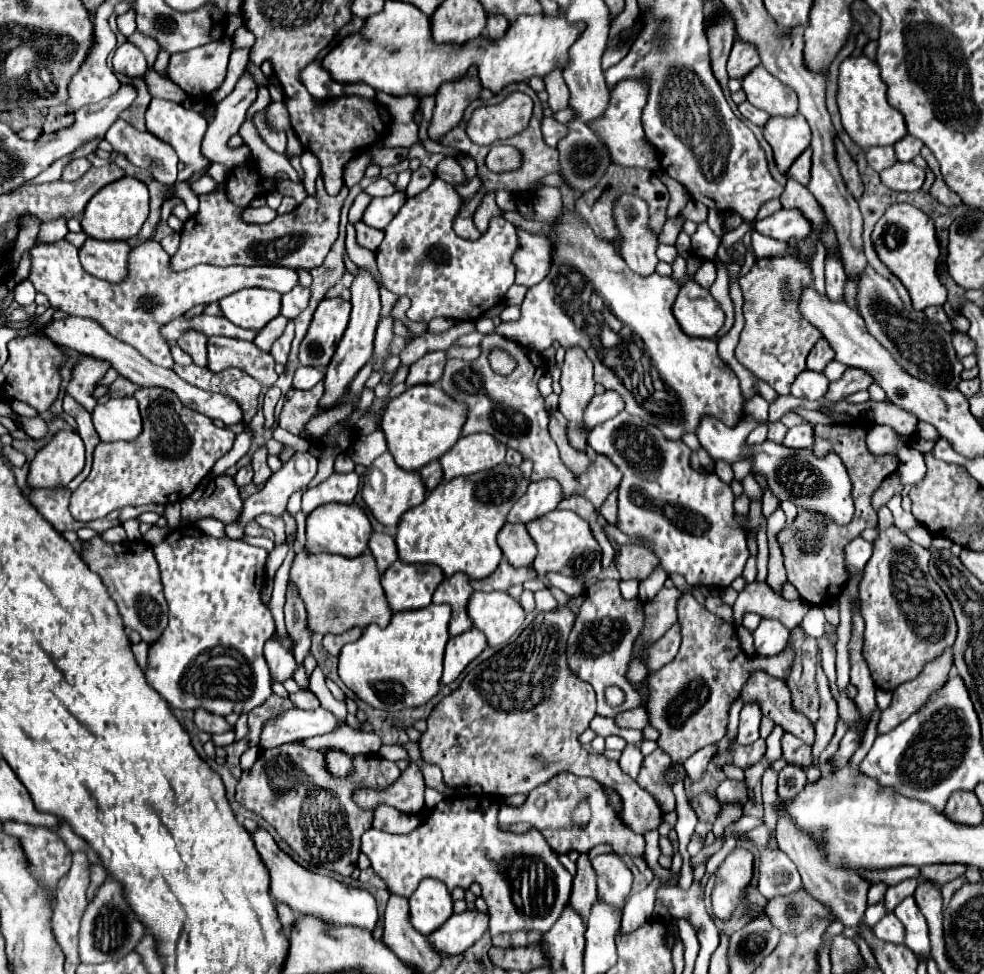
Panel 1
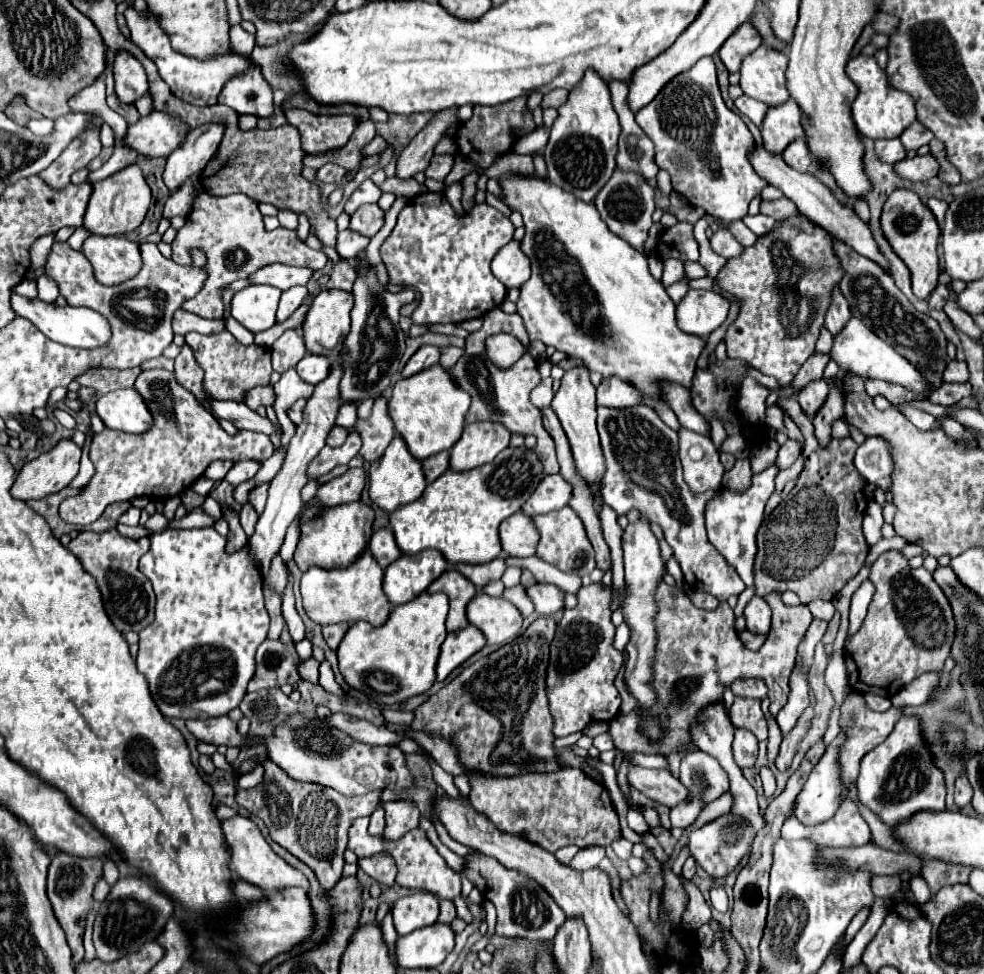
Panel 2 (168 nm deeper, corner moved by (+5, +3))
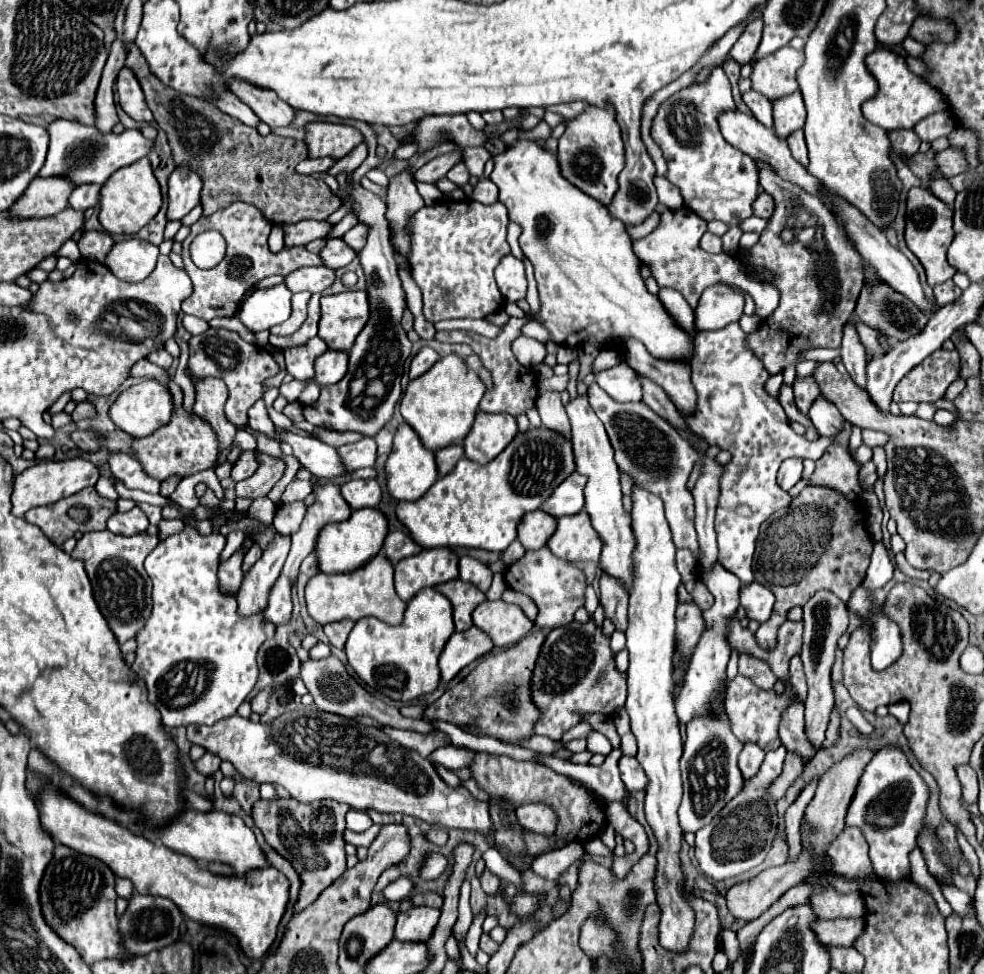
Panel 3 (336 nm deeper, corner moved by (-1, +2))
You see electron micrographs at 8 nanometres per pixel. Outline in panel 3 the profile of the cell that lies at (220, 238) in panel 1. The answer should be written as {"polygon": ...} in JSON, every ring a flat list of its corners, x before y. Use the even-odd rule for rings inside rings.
{"polygon":[[233,203,209,217,201,217,193,227,191,235,183,241,183,261,185,261,185,271,193,281,193,293,183,301,183,311,187,315,201,317,205,321,211,321,213,317,233,317,237,313,237,307,243,299,243,293,259,283,261,279,269,275,289,275,291,271,299,267,309,267,309,265,321,265,319,255,309,253,305,247,293,247,293,249,283,249,279,255,271,253,267,247,267,237,269,237,269,223,261,215,259,209,255,209,249,203],[207,229,217,229,225,239,227,239,227,255,225,259,213,267,213,269,199,269,189,255,189,245,193,239,207,231]]}

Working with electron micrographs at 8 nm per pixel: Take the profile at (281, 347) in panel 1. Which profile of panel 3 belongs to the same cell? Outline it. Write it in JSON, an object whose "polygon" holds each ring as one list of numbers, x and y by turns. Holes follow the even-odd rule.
{"polygon":[[321,337,309,339,307,345,301,347,291,347,285,349,285,363,287,363,287,373,291,373,295,379,311,379,315,369,313,363,315,359,325,353,329,347,323,343]]}

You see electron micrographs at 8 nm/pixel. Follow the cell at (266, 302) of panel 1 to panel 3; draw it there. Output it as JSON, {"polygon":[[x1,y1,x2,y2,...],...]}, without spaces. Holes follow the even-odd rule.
{"polygon":[[275,285,271,289,257,289,245,299,237,311,237,317,255,333,271,329,289,319,291,315,291,291,287,285]]}

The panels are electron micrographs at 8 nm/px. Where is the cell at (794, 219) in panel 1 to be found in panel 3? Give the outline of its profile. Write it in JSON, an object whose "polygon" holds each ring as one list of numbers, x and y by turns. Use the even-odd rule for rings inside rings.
{"polygon":[[751,215,751,217,745,219,743,225,739,225,739,229,741,229,741,231,755,231,755,233,761,233,761,231,765,229,765,225,767,225,767,219,761,219,761,217]]}

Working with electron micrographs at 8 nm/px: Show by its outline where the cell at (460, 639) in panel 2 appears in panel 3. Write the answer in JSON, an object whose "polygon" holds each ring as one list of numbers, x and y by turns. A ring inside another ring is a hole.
{"polygon":[[471,627,461,633,453,633,451,639,445,643,445,649,439,657,441,667,441,681,449,683,465,665,473,663,475,659,483,657,493,649,493,641,487,633,483,633,479,627]]}

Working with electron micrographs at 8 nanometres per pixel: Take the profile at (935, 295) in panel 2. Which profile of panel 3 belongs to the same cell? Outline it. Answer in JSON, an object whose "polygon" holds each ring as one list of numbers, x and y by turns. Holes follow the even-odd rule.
{"polygon":[[947,281,947,283,941,283,939,287,933,287,933,293,935,293,935,301,939,301,939,305,943,307,943,305,959,299,961,289,953,281]]}

